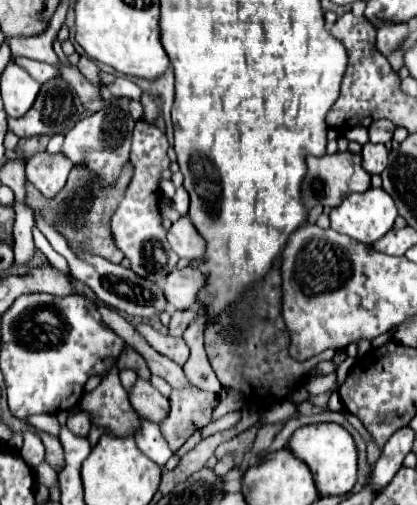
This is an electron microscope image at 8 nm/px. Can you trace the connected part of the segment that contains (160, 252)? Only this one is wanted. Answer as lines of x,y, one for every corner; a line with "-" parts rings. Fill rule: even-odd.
138,120
132,132
132,152
130,152
134,176
110,220
112,238
118,250
124,254
124,258
130,260
130,270
150,282
162,280
178,262
176,254
172,254
168,246
166,230
160,224
160,212
158,212
158,180
160,174
170,166
166,150
168,150
166,134
160,128
148,126
148,122
-
152,248
154,248
154,258
152,258

